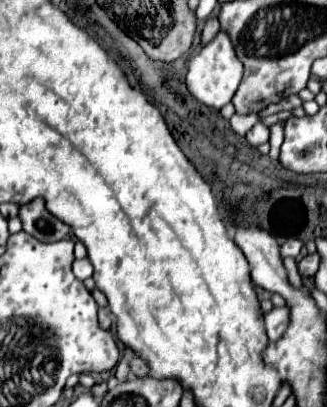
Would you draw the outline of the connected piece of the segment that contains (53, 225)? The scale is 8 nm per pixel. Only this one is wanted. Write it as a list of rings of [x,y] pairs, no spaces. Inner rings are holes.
[[[37,197],[19,207],[19,219],[23,221],[23,231],[39,241],[61,241],[67,239],[71,229],[45,209],[45,199]]]

